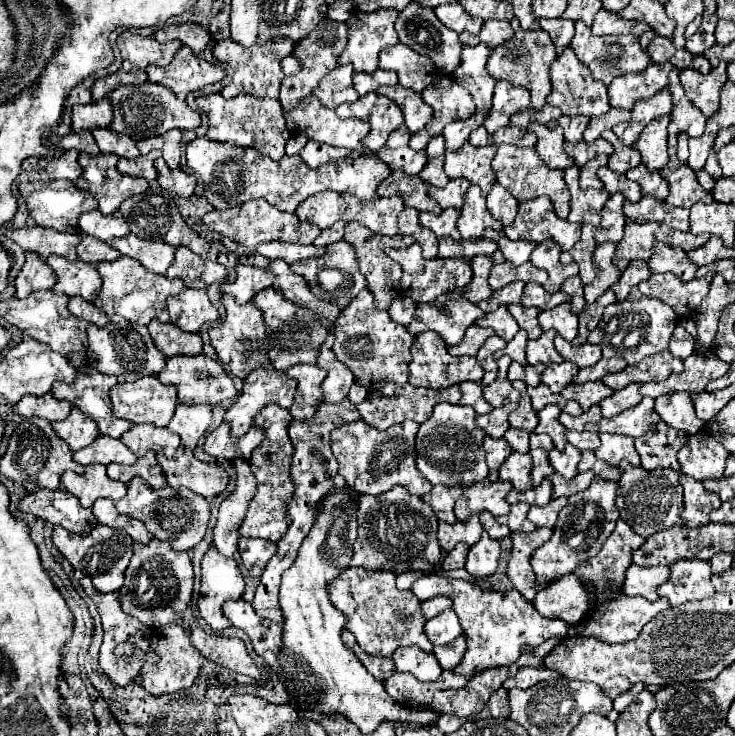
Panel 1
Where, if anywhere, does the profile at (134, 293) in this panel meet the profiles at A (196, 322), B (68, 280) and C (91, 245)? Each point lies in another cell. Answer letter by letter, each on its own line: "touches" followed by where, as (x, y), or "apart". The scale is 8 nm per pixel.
A: touches (166, 303)
B: touches (101, 281)
C: touches (108, 260)

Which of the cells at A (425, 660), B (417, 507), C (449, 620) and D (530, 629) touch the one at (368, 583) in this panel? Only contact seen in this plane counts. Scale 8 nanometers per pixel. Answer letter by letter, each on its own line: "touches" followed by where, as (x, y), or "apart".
A: touches (410, 645)
B: touches (374, 569)
C: touches (426, 635)
D: touches (416, 595)

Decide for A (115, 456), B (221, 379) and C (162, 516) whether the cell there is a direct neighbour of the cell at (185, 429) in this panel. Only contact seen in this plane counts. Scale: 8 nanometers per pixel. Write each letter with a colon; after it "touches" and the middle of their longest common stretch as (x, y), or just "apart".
A: apart
B: touches (195, 404)
C: apart

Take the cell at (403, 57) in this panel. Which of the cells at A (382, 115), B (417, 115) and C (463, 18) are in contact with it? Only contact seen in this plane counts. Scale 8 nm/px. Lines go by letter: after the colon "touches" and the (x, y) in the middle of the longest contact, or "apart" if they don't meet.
A: apart
B: touches (409, 88)
C: apart

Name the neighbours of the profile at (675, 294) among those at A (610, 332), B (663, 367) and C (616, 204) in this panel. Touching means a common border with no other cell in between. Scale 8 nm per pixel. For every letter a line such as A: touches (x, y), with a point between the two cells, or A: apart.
A: touches (660, 300)
B: apart
C: apart

